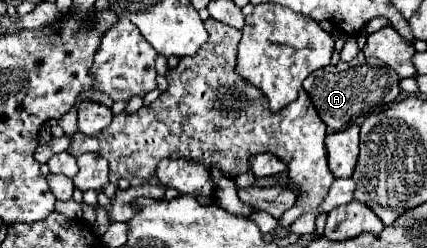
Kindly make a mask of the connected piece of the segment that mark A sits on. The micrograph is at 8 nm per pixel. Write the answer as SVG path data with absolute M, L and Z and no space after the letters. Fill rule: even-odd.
M361 52L351 62L339 62L337 66L327 66L313 72L303 82L305 92L309 94L317 114L331 130L343 130L349 122L357 120L359 116L377 112L383 104L391 104L401 94L399 76L391 68L385 68L379 60L365 58ZM355 78L359 78L359 90L353 86Z

